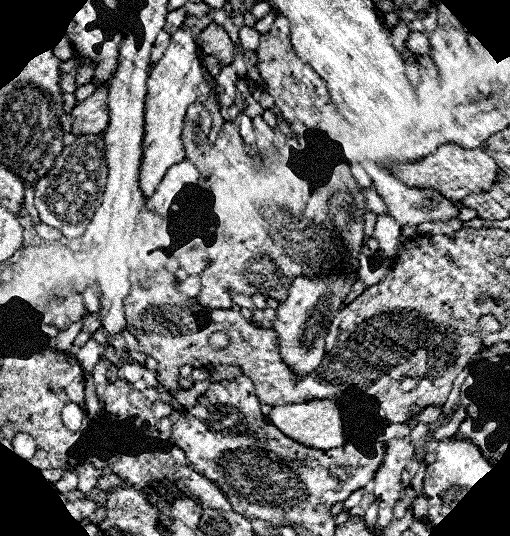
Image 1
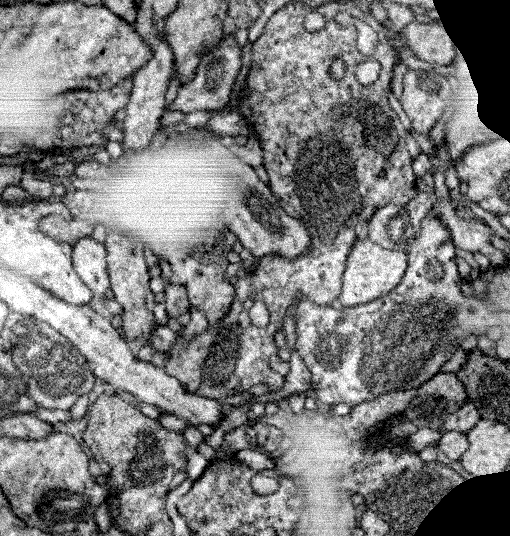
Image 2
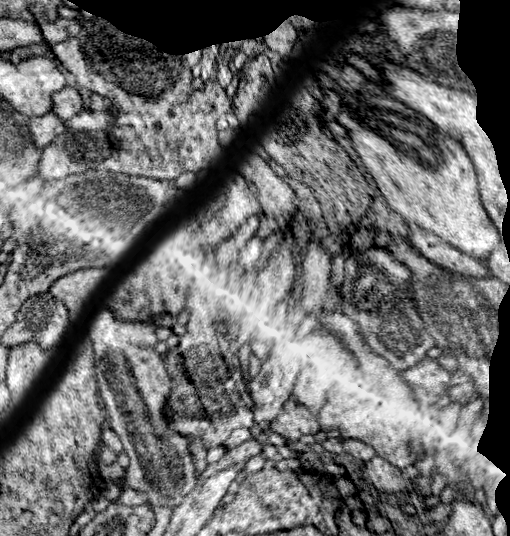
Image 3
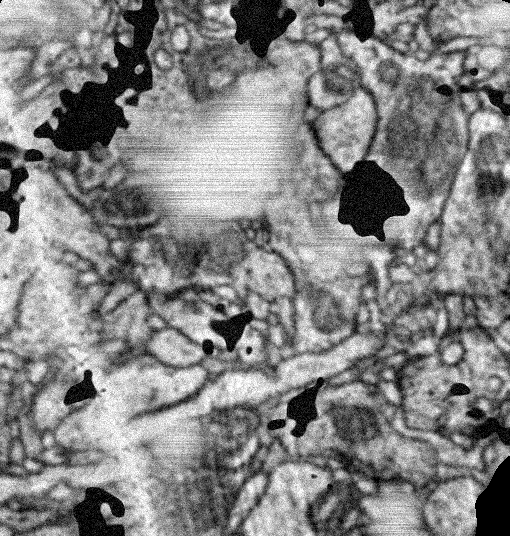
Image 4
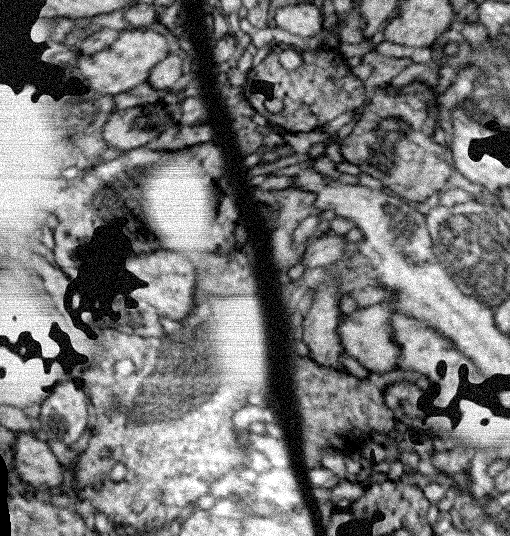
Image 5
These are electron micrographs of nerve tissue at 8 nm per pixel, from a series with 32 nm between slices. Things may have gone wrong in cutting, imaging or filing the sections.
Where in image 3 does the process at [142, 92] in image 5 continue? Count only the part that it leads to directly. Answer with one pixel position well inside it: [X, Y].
[42, 130]

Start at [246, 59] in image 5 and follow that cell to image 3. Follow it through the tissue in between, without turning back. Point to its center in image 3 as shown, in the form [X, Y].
[225, 76]

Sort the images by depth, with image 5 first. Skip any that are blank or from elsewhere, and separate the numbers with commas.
5, 1, 2, 4, 3

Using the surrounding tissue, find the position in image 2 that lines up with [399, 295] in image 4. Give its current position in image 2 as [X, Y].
[278, 412]

